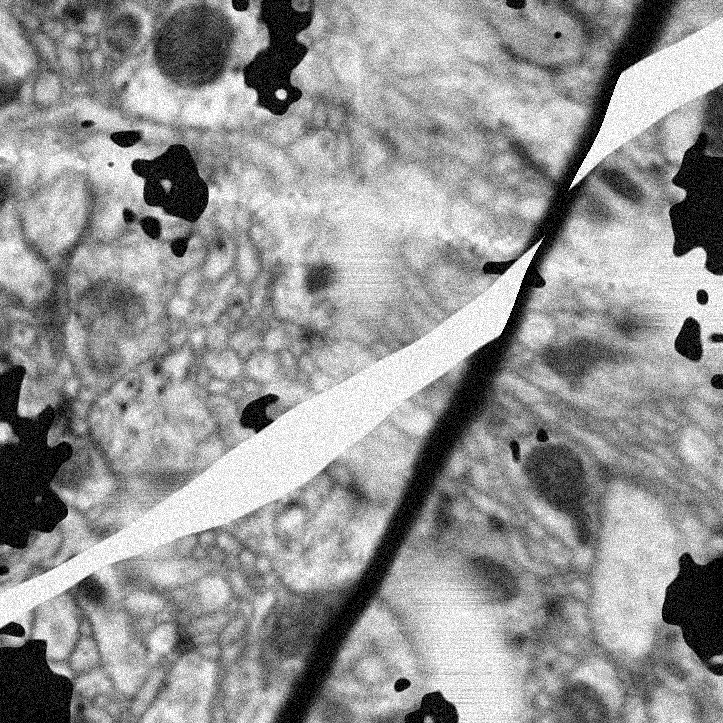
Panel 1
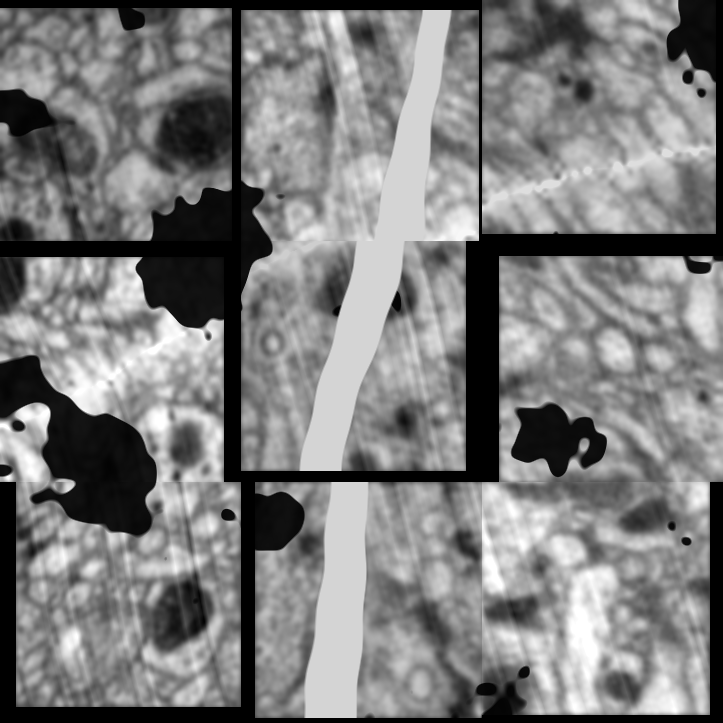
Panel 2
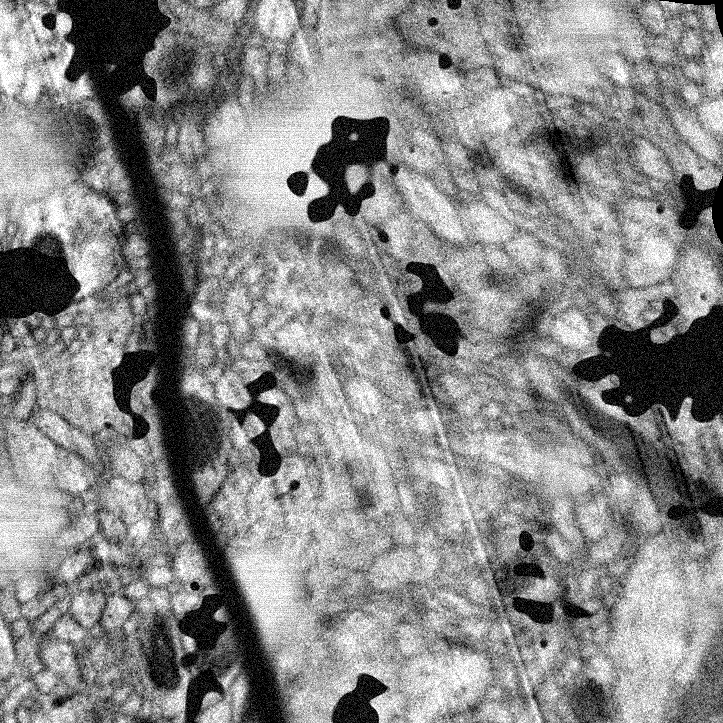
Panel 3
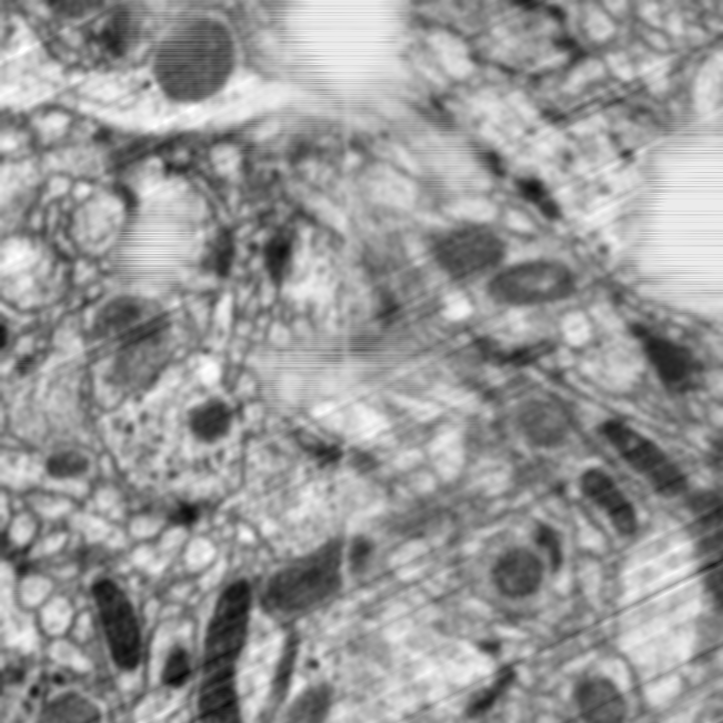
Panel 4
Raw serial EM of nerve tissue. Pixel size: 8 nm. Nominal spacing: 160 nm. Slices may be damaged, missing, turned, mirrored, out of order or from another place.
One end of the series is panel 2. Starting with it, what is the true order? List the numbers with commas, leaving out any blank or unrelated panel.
2, 3, 4, 1

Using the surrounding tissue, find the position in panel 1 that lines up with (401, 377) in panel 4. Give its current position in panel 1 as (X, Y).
(432, 409)

